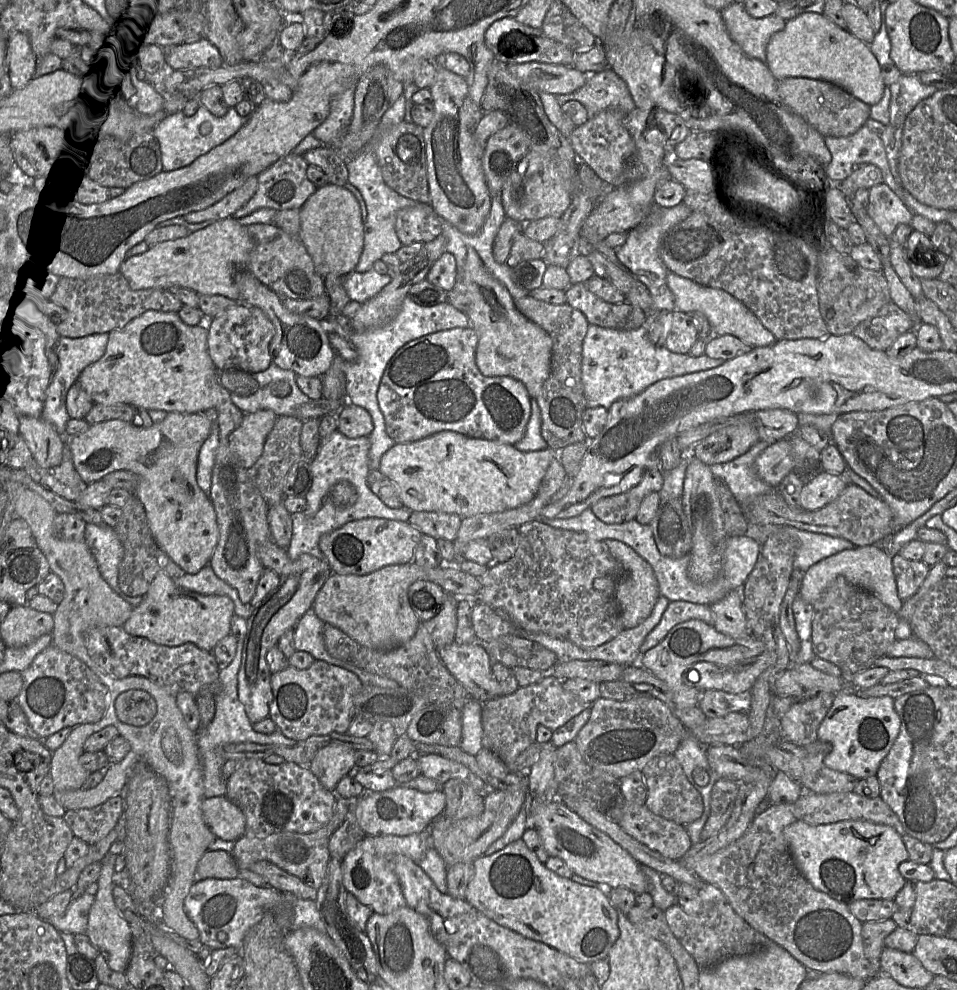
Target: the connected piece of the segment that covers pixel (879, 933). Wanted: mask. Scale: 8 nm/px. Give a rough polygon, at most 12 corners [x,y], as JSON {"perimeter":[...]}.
{"perimeter":[[892,919],[862,924],[864,953],[881,970],[884,940],[897,927]]}

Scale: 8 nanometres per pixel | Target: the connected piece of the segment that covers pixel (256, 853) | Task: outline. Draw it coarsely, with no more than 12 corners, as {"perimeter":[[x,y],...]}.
{"perimeter":[[337,797],[331,820],[308,834],[243,835],[232,843],[239,870],[269,861],[317,890],[329,839],[357,799]]}

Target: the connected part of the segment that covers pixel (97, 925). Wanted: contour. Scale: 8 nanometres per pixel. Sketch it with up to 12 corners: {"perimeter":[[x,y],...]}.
{"perimeter":[[108,852],[97,879],[86,934],[113,971],[125,973],[130,924],[117,909]]}

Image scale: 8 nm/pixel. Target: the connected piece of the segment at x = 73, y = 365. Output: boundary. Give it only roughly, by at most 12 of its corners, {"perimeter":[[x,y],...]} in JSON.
{"perimeter":[[109,333],[60,336],[42,417],[68,439],[69,389],[105,353]]}

